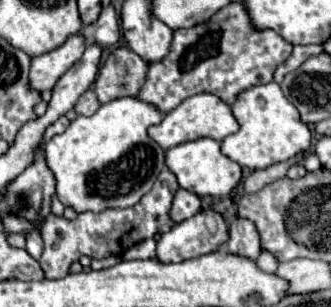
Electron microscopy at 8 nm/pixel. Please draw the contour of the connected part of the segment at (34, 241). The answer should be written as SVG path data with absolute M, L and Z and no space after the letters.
M32 230L28 236L26 236L26 252L32 256L32 258L40 258L42 254L42 238L38 236L36 230Z

